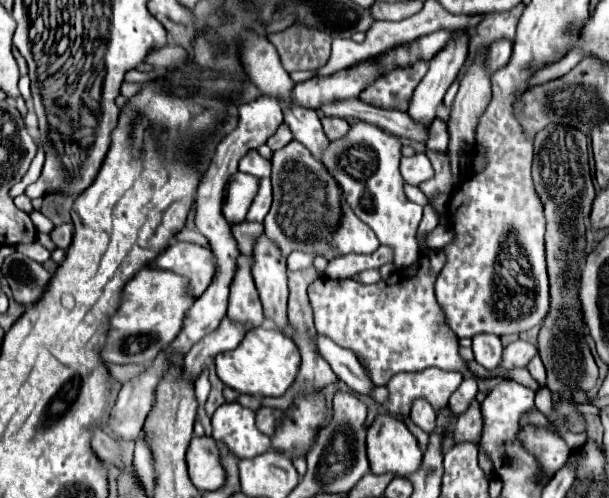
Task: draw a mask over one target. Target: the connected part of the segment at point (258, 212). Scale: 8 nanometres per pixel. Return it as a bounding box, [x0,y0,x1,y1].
[246,178,272,222]

